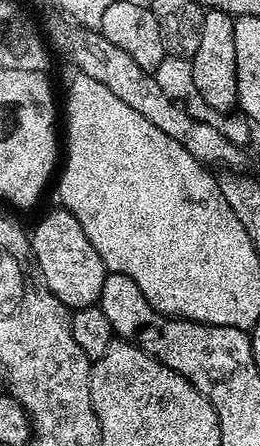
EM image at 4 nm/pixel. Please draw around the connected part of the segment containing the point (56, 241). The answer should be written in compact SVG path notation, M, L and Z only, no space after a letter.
M61 206L55 208L55 212L48 213L35 226L34 232L32 228L29 233L30 251L34 253L36 271L47 290L56 298L60 298L60 302L67 308L73 310L98 304L102 299L104 278L108 274L104 262L100 258L100 254L96 254L96 246L92 246L92 242L88 242L88 234L84 234L84 226L80 226L80 222L76 222L76 218L68 209Z

